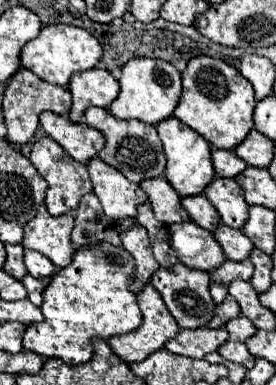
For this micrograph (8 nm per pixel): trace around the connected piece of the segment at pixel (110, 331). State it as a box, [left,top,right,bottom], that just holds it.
[23,242,143,366]

